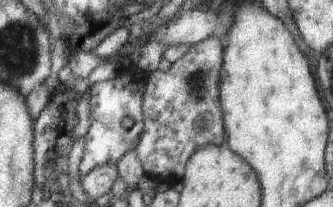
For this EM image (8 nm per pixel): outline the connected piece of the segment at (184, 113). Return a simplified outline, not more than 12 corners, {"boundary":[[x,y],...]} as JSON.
{"boundary":[[218,35],[148,73],[134,150],[158,183],[224,144]]}

